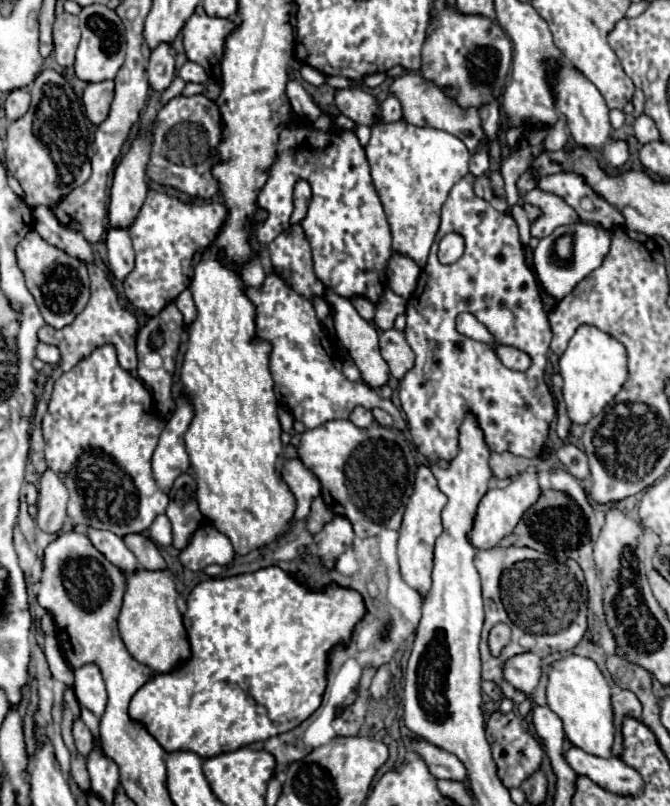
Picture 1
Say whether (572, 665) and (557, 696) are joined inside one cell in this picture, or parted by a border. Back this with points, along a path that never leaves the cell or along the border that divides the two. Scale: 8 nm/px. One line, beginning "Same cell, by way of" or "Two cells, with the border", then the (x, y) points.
Same cell, by way of (560, 679)

